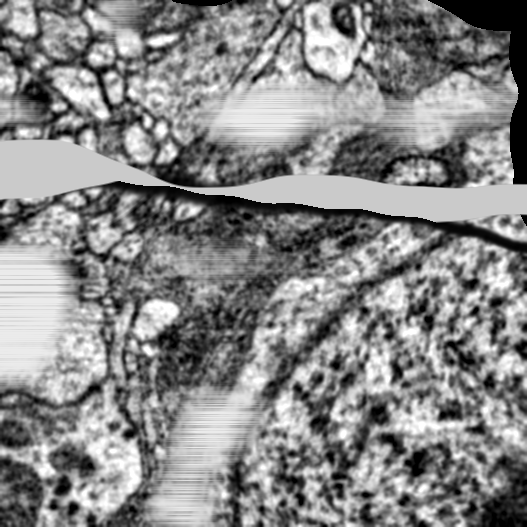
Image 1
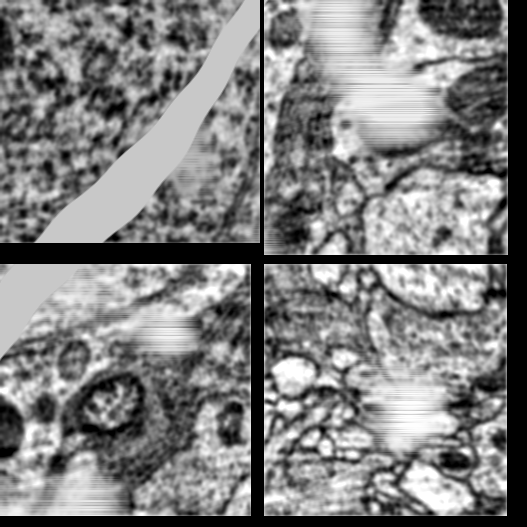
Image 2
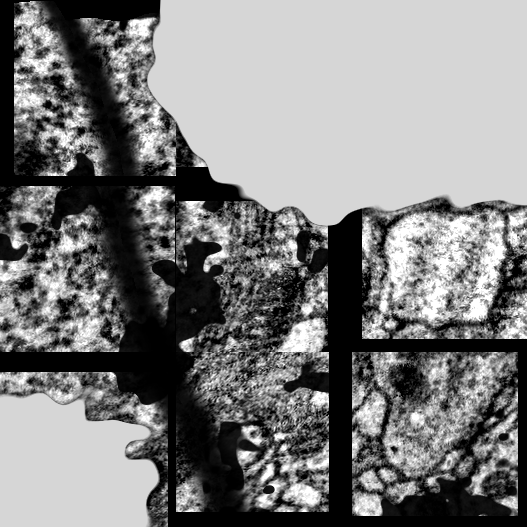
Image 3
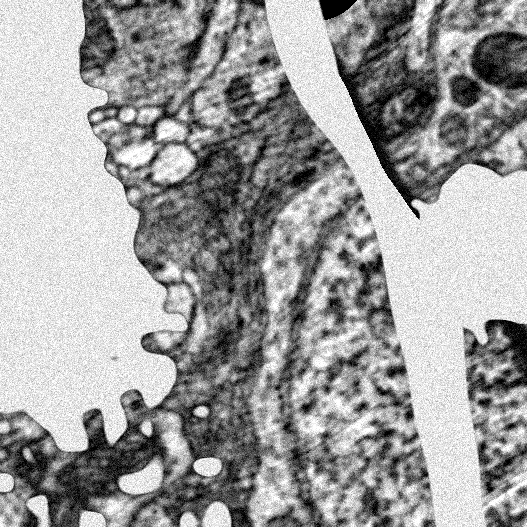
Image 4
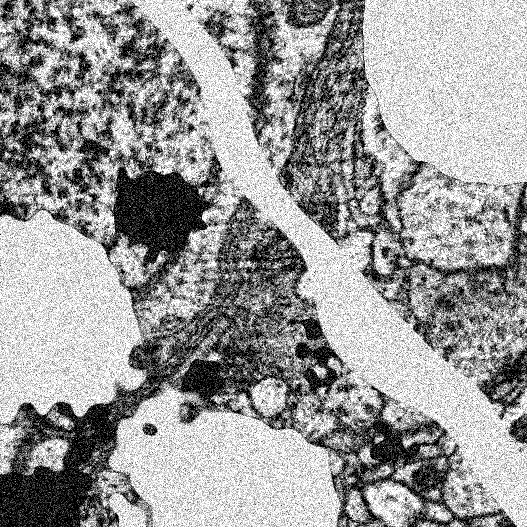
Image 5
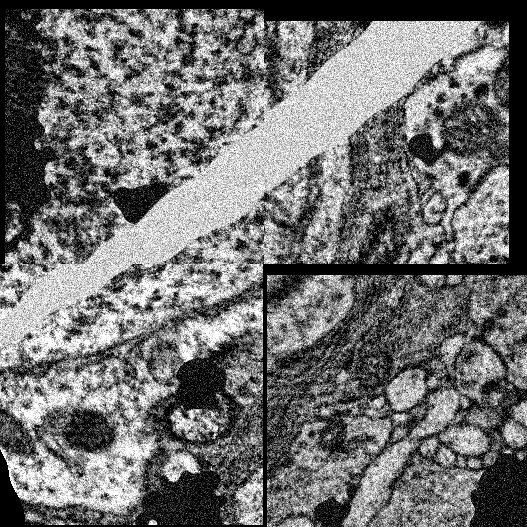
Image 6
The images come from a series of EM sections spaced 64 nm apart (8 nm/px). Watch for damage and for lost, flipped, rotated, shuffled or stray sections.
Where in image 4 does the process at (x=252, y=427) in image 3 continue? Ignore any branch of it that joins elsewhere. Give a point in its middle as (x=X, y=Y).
(x=173, y=162)

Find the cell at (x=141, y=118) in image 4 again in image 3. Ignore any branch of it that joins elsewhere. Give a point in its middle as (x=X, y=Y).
(x=267, y=499)

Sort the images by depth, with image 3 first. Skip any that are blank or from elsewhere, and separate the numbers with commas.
3, 1, 5, 6, 2, 4

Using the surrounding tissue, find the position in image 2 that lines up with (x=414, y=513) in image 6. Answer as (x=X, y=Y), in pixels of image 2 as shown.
(x=290, y=498)

